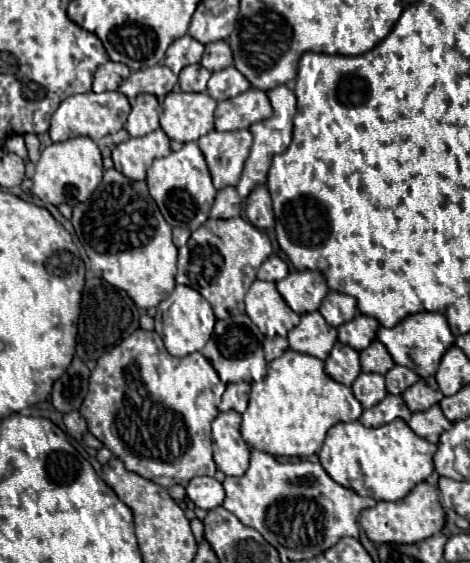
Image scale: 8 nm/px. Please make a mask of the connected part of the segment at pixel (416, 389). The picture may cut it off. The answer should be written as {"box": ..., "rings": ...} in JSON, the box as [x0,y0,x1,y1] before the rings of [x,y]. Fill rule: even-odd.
{"box":[405,377,443,411],"rings":[[[425,377],[419,379],[413,387],[409,387],[405,393],[405,403],[409,407],[409,411],[427,411],[429,407],[437,405],[443,399],[443,393],[437,387],[435,377]]]}

